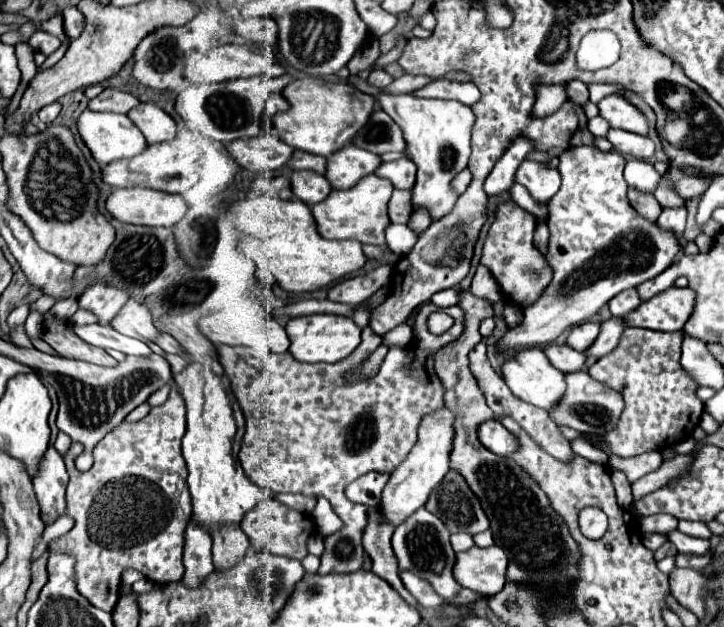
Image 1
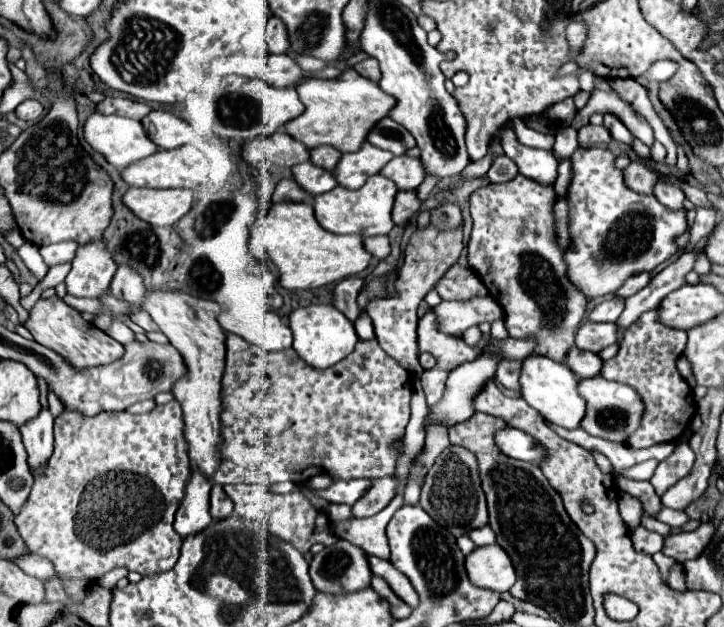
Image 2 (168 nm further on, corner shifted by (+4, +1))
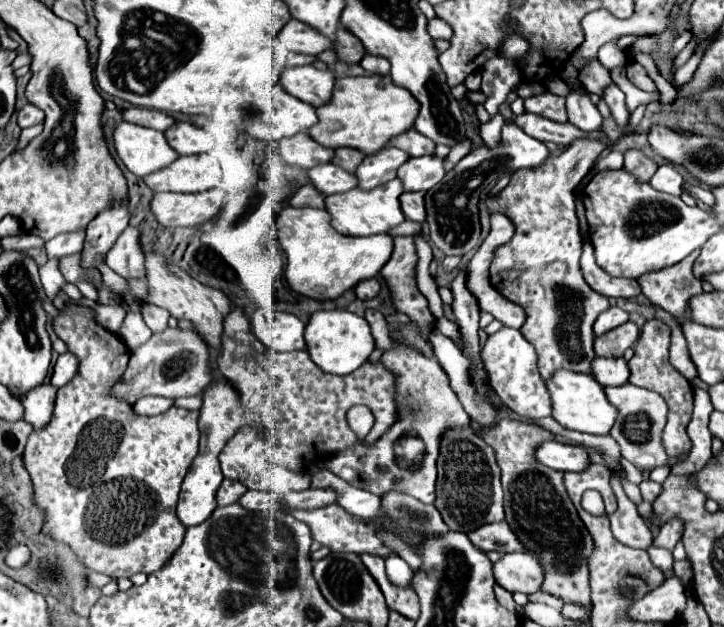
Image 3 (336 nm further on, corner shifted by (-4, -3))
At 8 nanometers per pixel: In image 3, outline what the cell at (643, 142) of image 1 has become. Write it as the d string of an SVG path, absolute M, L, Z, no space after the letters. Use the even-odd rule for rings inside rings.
M610 84L606 90L604 90L604 102L608 104L610 108L610 114L616 122L616 126L620 126L622 130L628 126L628 118L630 118L630 112L626 108L626 100L624 100L624 92L616 86L616 84Z

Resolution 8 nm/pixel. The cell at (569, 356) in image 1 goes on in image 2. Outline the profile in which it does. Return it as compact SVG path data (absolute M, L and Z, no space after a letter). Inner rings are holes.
M574 346L566 356L566 364L574 370L574 374L578 378L594 378L600 374L604 362L598 354L586 352L586 350L580 350Z

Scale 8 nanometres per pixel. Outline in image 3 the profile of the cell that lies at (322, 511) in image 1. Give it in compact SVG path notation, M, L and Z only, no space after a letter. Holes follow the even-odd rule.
M394 552L390 556L386 556L386 574L388 574L390 582L394 582L398 586L410 586L412 568Z

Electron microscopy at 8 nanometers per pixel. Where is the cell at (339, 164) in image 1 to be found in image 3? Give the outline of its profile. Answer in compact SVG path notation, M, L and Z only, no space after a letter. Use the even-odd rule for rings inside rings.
M386 146L376 154L370 154L362 160L362 164L356 168L354 176L358 178L358 188L372 190L380 184L386 184L388 180L396 178L396 170L408 160L408 154L400 148Z

